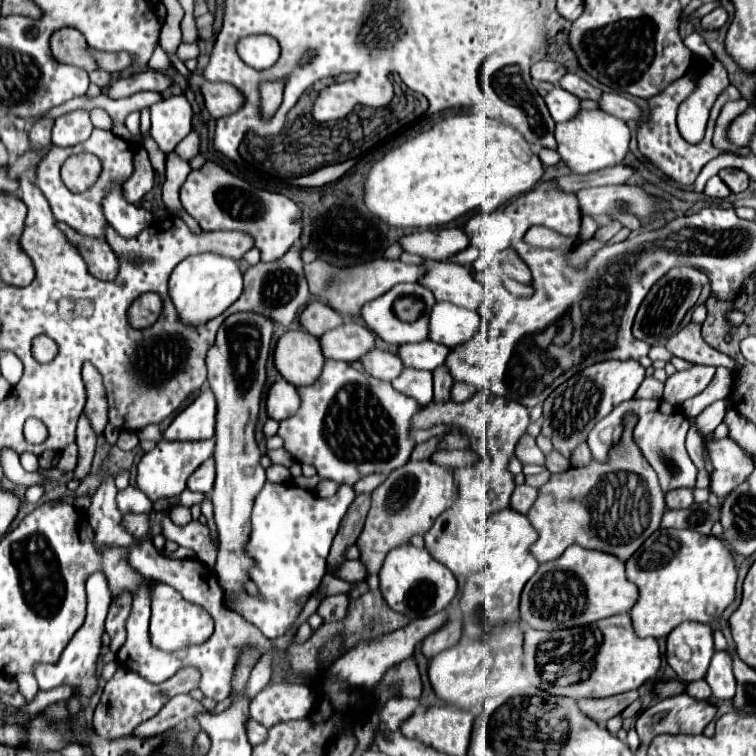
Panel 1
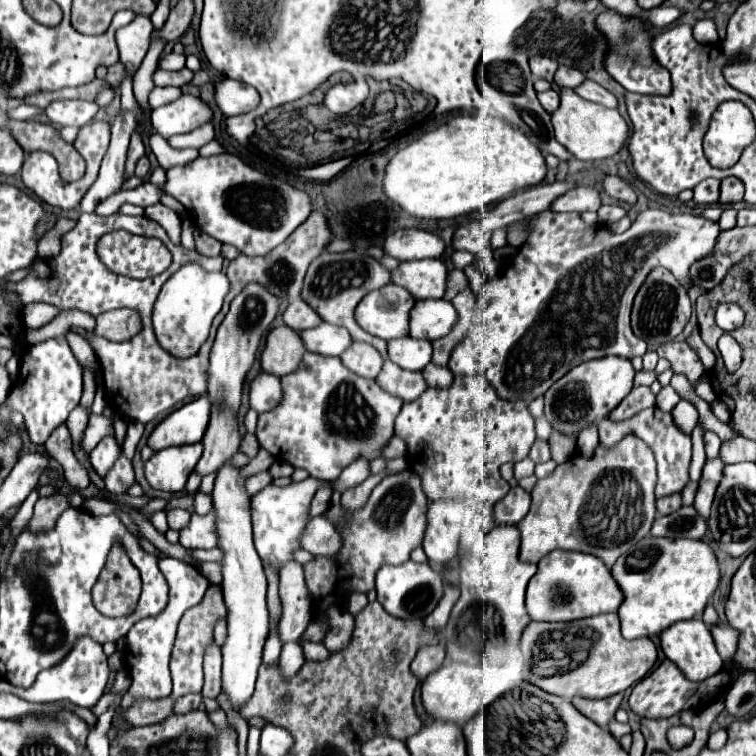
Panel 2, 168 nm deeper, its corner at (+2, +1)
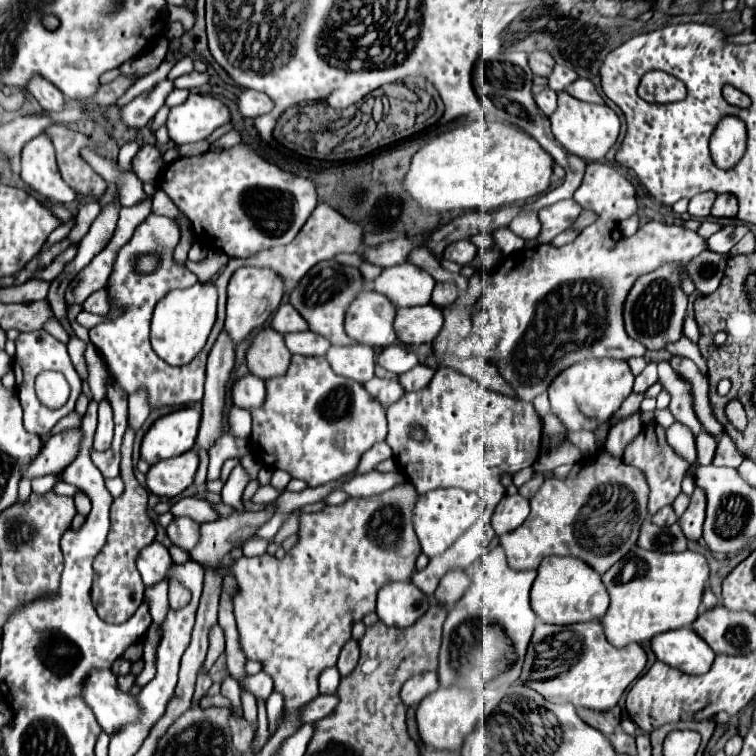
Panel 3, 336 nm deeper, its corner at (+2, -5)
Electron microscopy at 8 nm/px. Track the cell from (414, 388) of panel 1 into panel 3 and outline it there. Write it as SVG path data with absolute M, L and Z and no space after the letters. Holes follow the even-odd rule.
M371 378L369 382L363 384L365 390L377 398L383 406L389 406L393 402L397 402L401 398L401 394L405 394L403 386L399 382L393 382L393 380L385 380L385 378Z

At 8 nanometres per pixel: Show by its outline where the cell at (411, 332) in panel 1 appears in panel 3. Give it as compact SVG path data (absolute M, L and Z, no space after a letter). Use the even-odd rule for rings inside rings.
M361 290L345 312L345 332L361 344L385 348L397 342L393 318L395 308L389 298L373 290Z

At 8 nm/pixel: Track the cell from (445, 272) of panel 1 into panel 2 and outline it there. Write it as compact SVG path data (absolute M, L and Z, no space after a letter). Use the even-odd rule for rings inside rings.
M411 260L401 262L393 272L393 284L409 288L417 300L443 298L447 292L449 270L441 260Z

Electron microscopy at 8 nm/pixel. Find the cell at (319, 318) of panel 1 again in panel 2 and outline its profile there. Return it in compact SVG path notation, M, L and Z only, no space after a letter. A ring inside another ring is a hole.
M293 300L287 306L287 310L283 314L283 320L289 328L293 328L297 332L303 332L307 328L315 328L323 322L321 316L305 300Z

